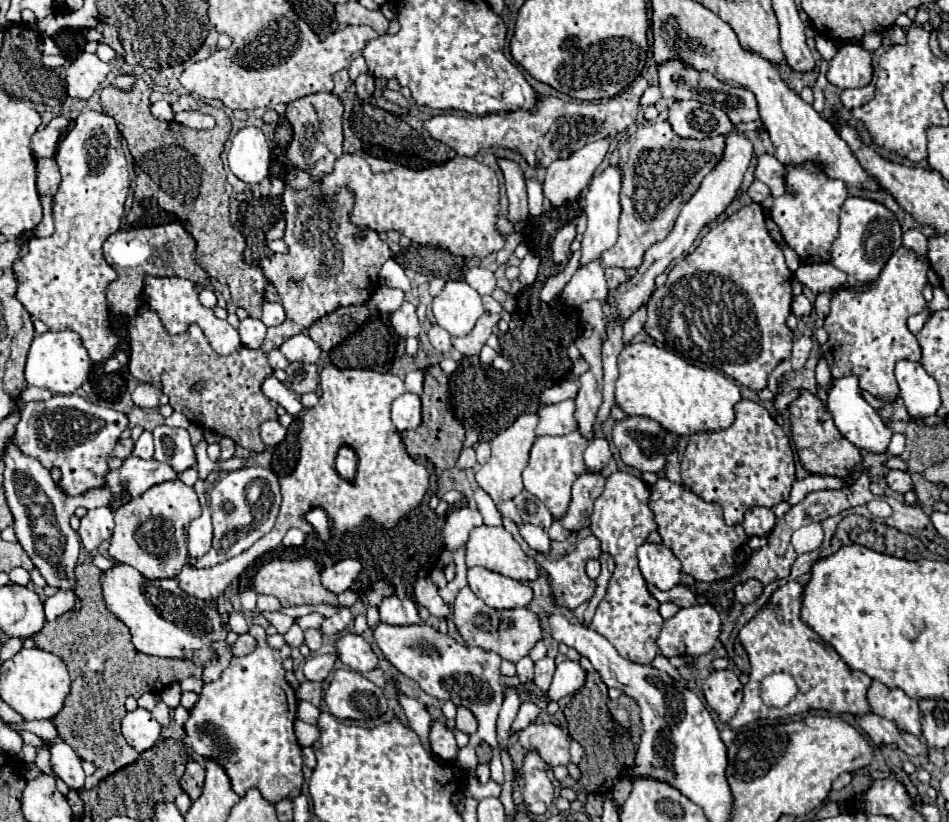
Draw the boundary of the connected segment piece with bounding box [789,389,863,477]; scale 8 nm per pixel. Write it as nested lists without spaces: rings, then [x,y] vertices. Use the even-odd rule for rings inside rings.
[[[801,389],[799,397],[789,405],[789,417],[791,417],[791,437],[795,441],[799,461],[809,473],[833,475],[833,477],[849,477],[853,467],[863,463],[861,449],[857,449],[853,443],[849,443],[839,433],[839,429],[835,427],[827,407],[813,393]]]

